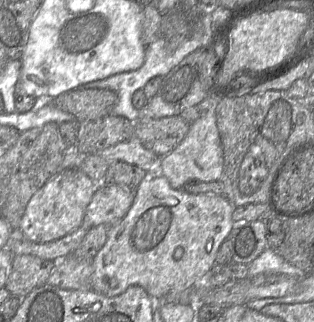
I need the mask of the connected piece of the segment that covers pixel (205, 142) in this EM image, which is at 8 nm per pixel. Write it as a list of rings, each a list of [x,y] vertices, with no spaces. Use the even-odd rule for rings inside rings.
[[[209,111],[190,123],[183,140],[167,155],[160,158],[157,171],[162,174],[171,187],[182,189],[188,181],[219,181],[223,172],[223,149],[216,124],[216,112]]]

